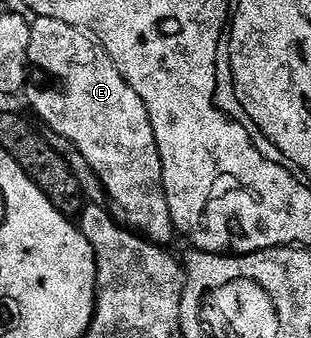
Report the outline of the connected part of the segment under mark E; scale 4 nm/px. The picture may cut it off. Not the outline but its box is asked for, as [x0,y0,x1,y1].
[29,17,175,246]

